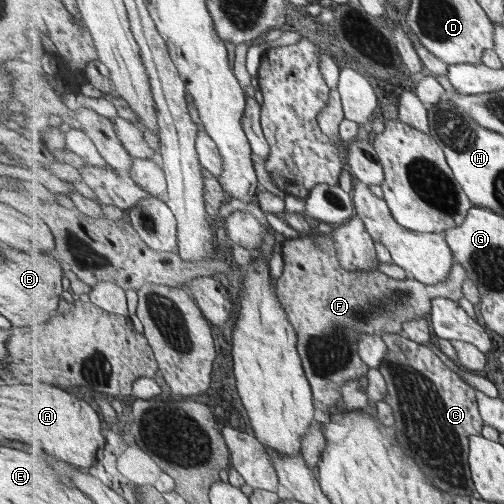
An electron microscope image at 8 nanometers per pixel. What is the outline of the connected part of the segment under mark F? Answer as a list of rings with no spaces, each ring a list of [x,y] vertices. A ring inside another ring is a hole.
[[[319,234],[314,239],[288,239],[282,244],[282,258],[285,262],[282,274],[277,281],[276,293],[281,298],[281,304],[288,310],[289,320],[297,330],[298,348],[304,365],[306,376],[312,385],[314,404],[316,405],[316,420],[323,424],[329,423],[333,408],[341,405],[341,388],[349,380],[367,376],[369,366],[361,360],[359,354],[360,334],[385,337],[390,334],[404,334],[405,323],[411,320],[424,319],[425,314],[431,314],[432,301],[437,298],[447,298],[462,302],[465,300],[463,285],[468,280],[468,270],[455,262],[448,276],[439,284],[423,284],[411,277],[396,279],[379,269],[374,271],[350,271],[340,263],[337,247],[331,234]]]

